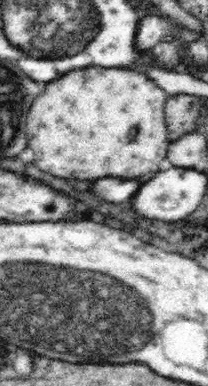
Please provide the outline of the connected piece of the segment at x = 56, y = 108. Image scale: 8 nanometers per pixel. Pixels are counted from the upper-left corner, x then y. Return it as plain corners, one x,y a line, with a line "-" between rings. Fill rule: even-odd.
91,67
69,72
47,84
45,92
33,102
27,118
29,148
35,152
35,166
59,176
77,180
95,180
99,176
117,176
125,180
149,180
167,158
167,126
163,118
165,104
172,104
166,92
149,76
131,68

